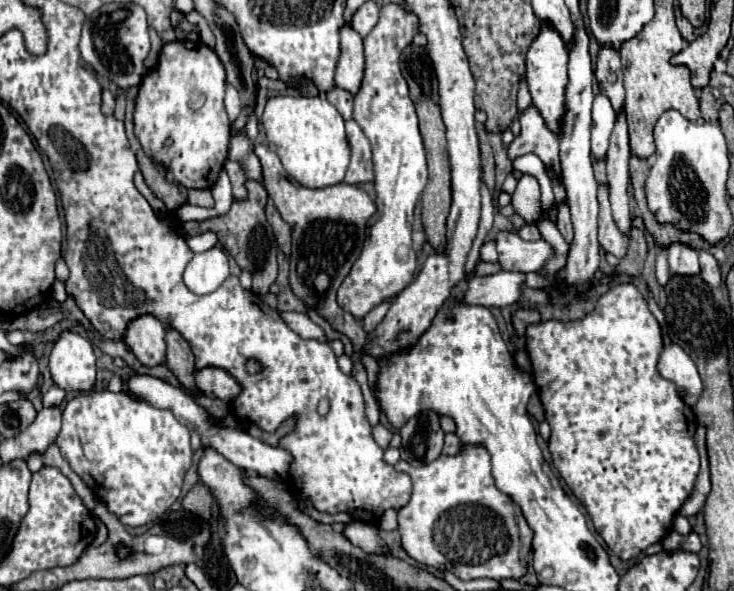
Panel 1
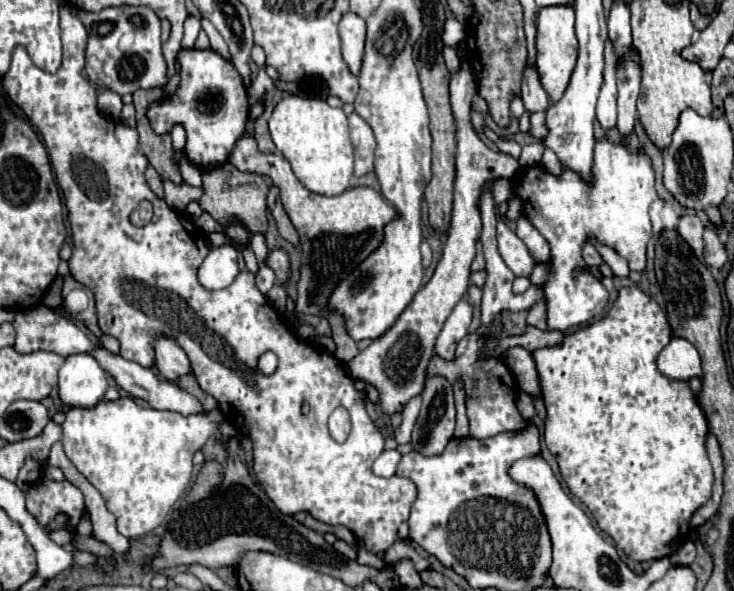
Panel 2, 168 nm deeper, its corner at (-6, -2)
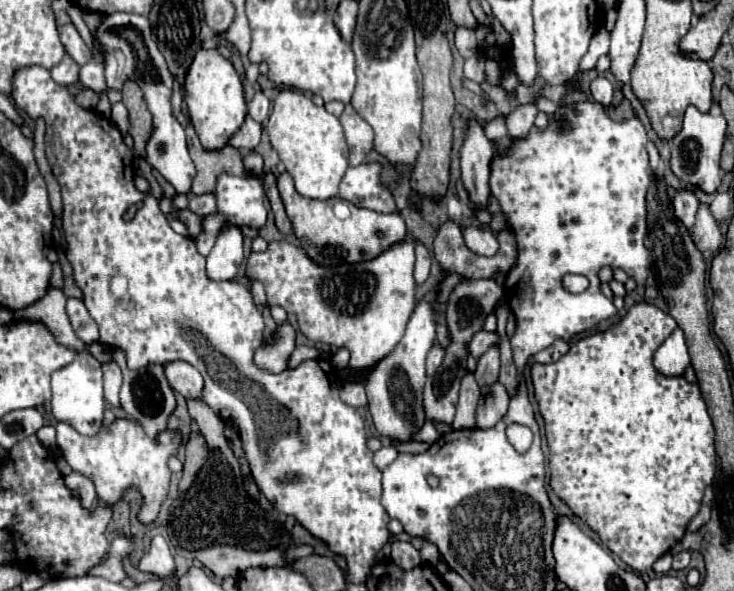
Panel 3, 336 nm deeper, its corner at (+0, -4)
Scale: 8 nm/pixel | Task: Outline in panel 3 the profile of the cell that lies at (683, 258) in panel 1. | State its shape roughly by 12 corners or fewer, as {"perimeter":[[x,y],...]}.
{"perimeter":[[677,190],[675,216],[691,230],[699,200],[691,190]]}

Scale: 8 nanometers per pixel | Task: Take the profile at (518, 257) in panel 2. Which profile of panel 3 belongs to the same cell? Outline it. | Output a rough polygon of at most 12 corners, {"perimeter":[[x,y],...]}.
{"perimeter":[[469,226],[463,230],[467,248],[479,256],[499,250],[489,228]]}

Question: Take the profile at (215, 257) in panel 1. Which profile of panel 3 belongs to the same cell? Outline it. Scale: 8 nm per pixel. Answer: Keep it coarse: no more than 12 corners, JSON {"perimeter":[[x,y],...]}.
{"perimeter":[[227,228],[207,256],[211,280],[233,280],[243,234]]}

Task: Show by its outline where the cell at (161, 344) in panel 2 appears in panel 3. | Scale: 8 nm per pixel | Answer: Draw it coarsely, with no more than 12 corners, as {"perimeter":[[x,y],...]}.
{"perimeter":[[187,362],[165,364],[171,388],[189,400],[201,398],[203,376]]}

